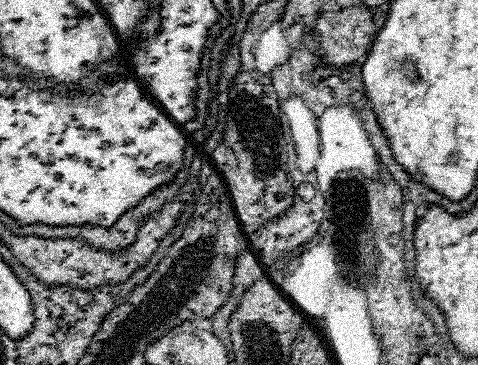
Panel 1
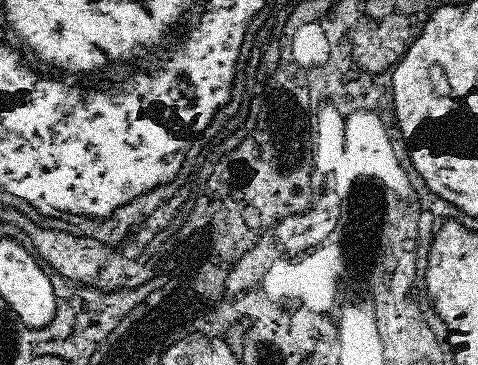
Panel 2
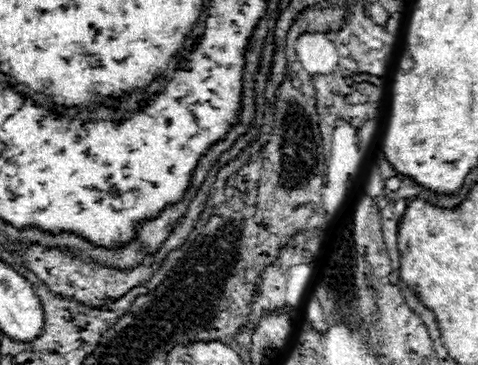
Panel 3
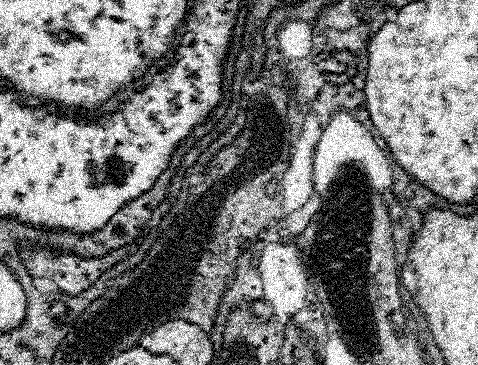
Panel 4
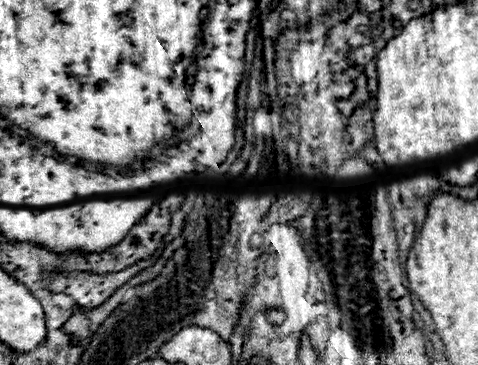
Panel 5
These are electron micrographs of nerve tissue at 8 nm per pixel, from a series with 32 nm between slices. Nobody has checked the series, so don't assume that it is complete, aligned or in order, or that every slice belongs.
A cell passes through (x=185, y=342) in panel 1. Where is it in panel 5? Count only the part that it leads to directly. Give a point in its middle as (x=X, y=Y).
(x=202, y=350)

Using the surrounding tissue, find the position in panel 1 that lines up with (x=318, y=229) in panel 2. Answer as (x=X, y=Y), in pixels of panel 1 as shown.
(x=305, y=233)

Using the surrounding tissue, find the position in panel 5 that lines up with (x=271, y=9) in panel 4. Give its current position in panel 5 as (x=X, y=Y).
(x=277, y=26)

